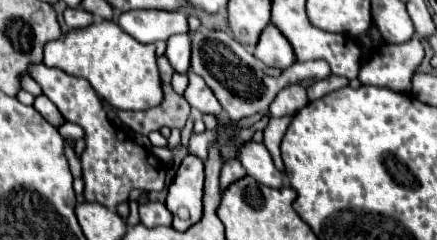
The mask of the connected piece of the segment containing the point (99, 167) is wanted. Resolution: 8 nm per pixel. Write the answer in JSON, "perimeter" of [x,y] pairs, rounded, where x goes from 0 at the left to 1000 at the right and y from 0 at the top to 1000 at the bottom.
{"perimeter":[[[101,263],[73,271],[69,313],[92,346],[101,396],[133,446],[151,504],[174,513],[192,538],[197,621],[188,629],[188,754],[192,754],[192,821],[206,846],[229,846],[247,871],[265,871],[265,854],[284,846],[302,788],[320,796],[371,796],[380,763],[380,688],[357,663],[343,629],[311,604],[302,579],[288,579],[288,554],[265,538],[233,446],[220,379],[197,346],[197,329],[169,329],[146,313],[146,296],[114,288]]]}

